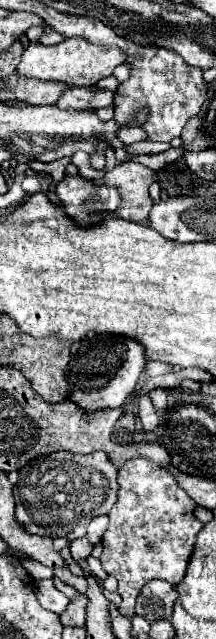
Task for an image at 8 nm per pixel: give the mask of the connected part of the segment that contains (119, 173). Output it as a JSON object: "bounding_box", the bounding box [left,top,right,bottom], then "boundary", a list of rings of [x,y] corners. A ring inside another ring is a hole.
{"bounding_box":[97,163,159,223],"boundary":[[[123,163],[113,171],[105,173],[103,179],[97,179],[99,185],[113,185],[121,193],[121,203],[115,211],[117,217],[125,221],[145,223],[149,221],[149,211],[155,205],[149,197],[149,185],[157,181],[159,171],[143,167],[139,163]]]}

